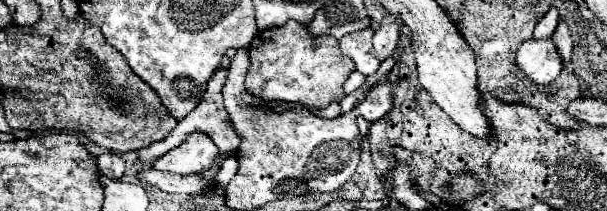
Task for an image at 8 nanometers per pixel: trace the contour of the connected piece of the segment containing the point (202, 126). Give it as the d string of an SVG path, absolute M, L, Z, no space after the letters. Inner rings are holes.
M225 68L219 70L219 72L215 72L215 74L209 78L209 82L207 82L207 90L205 90L201 102L197 104L197 108L195 108L193 112L189 112L183 120L179 120L179 124L169 132L169 136L167 136L165 140L153 142L151 146L145 146L145 148L137 150L137 158L139 158L139 162L141 162L141 164L155 162L155 160L161 158L165 152L177 148L177 146L179 146L189 134L193 134L193 132L205 132L205 134L209 134L223 154L231 154L231 152L235 152L235 150L239 148L239 142L241 142L241 140L239 140L239 136L237 136L237 132L235 132L235 128L233 128L233 124L231 124L231 120L229 120L229 114L227 114L227 110L225 110L225 106L223 106L221 88L223 88L223 84L225 84L225 78L227 78L227 70L225 70Z

